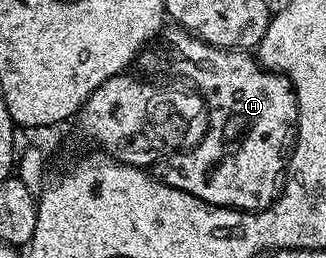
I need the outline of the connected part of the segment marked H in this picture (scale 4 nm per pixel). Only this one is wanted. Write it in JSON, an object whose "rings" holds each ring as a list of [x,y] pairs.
{"rings":[[[169,28],[160,34],[161,50],[146,47],[137,54],[136,68],[139,67],[145,72],[142,74],[149,75],[154,61],[177,77],[190,77],[193,80],[192,88],[205,98],[205,103],[209,106],[209,126],[201,142],[193,146],[191,151],[164,158],[156,166],[156,176],[179,191],[187,191],[223,209],[266,209],[277,200],[279,182],[295,144],[297,96],[293,84],[282,73],[270,73],[269,70],[262,69],[256,56],[248,52],[240,49],[220,49],[200,41],[187,29]]]}

